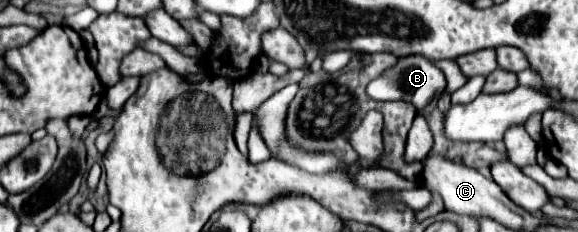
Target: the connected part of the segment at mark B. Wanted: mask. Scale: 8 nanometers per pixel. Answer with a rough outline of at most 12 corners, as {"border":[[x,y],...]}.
{"border":[[421,54],[401,56],[371,80],[373,100],[405,100],[421,112],[447,88]]}

